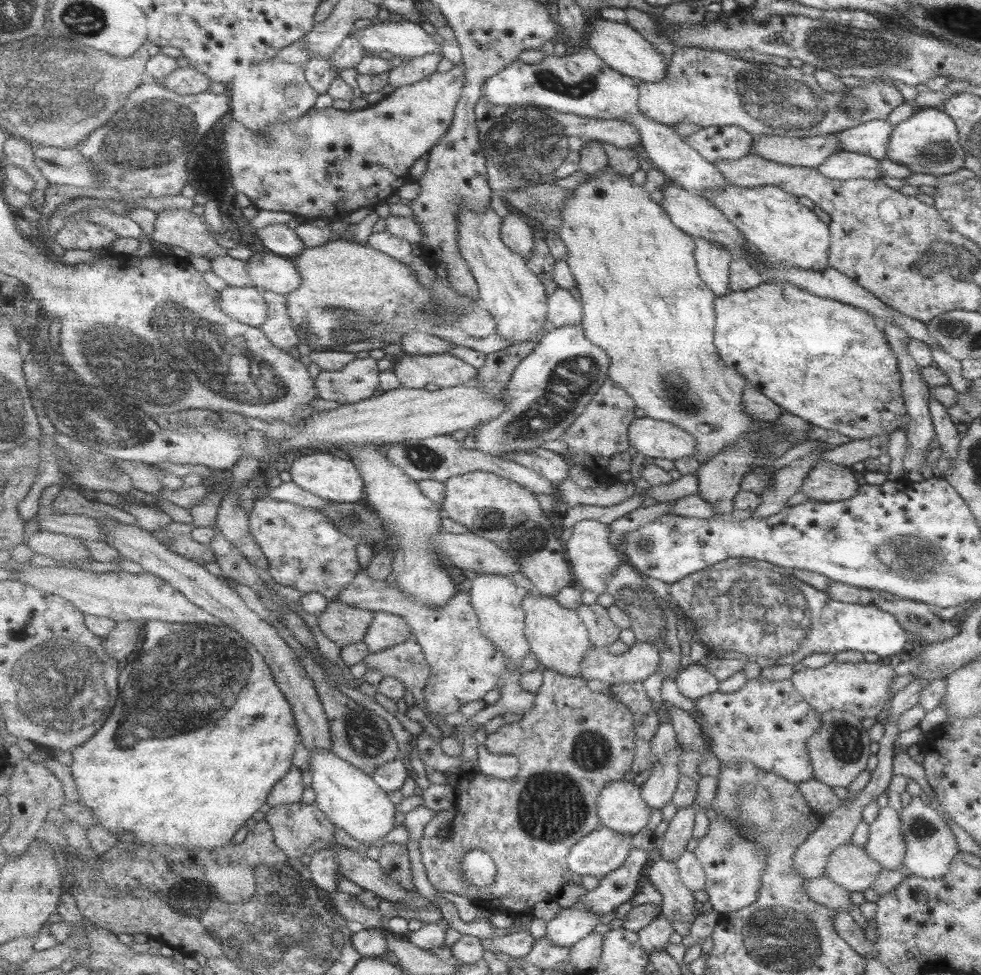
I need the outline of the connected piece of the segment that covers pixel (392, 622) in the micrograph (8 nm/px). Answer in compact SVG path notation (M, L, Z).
M375 611L375 621L365 642L370 652L380 652L413 639L415 633L406 617L392 612Z

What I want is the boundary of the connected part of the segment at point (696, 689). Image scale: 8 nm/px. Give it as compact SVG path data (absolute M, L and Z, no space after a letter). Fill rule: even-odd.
M696 662L682 671L676 679L679 682L680 690L694 700L718 691L718 684L720 684L720 681L710 674L703 664Z

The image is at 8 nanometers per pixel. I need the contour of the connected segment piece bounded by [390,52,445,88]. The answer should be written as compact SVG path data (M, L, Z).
M434 52L427 56L406 59L402 65L391 70L391 83L397 88L416 84L438 72L438 66L444 57L443 53Z

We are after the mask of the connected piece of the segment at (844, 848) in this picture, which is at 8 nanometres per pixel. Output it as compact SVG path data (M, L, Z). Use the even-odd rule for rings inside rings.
M849 842L841 844L830 855L824 876L850 892L864 892L871 888L883 869L862 847Z

